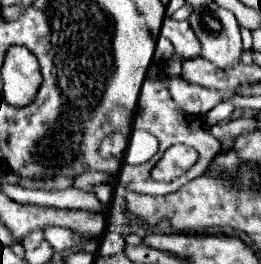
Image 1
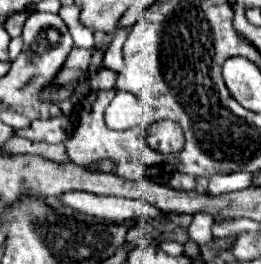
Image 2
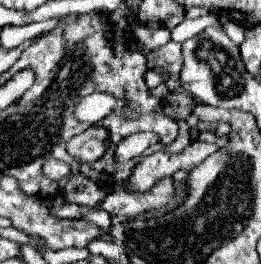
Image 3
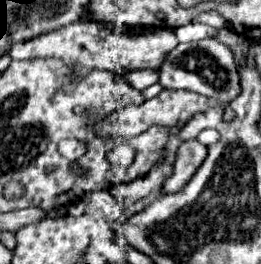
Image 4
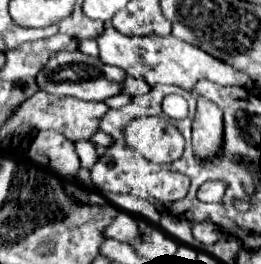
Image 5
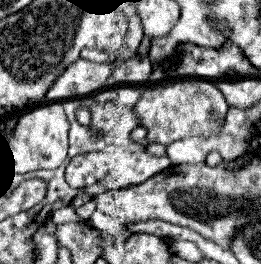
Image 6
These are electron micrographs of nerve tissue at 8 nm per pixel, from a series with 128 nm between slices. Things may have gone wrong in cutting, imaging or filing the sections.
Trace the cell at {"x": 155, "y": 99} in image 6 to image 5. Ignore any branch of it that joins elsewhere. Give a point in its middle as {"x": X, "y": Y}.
{"x": 78, "y": 120}

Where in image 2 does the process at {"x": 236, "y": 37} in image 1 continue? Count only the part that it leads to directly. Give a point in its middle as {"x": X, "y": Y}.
{"x": 46, "y": 45}

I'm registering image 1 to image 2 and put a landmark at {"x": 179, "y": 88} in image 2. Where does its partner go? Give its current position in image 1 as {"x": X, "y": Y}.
{"x": 100, "y": 94}

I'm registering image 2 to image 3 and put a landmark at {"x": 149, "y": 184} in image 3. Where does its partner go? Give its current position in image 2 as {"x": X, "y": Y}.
{"x": 112, "y": 184}

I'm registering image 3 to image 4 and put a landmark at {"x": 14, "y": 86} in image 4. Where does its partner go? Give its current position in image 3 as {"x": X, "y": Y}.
{"x": 19, "y": 86}

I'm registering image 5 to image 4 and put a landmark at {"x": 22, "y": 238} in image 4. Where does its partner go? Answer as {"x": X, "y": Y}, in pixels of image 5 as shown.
{"x": 234, "y": 246}

